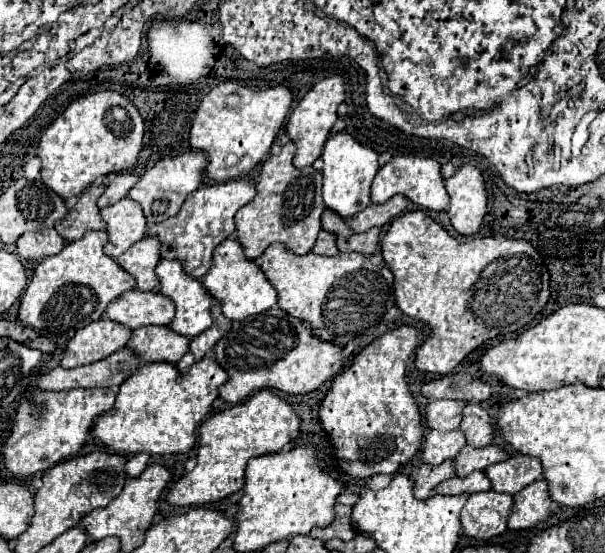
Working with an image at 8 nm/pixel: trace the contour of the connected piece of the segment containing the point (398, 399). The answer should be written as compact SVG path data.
M416 326L392 330L368 344L350 366L338 374L322 402L320 422L334 444L338 466L354 478L374 474L394 474L400 466L416 456L424 442L424 416L404 378L404 368L424 332Z

